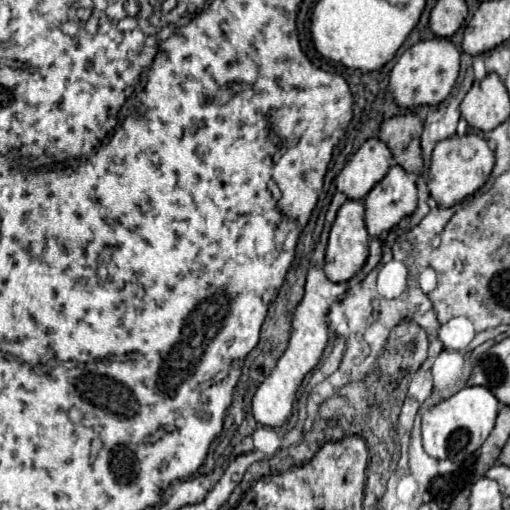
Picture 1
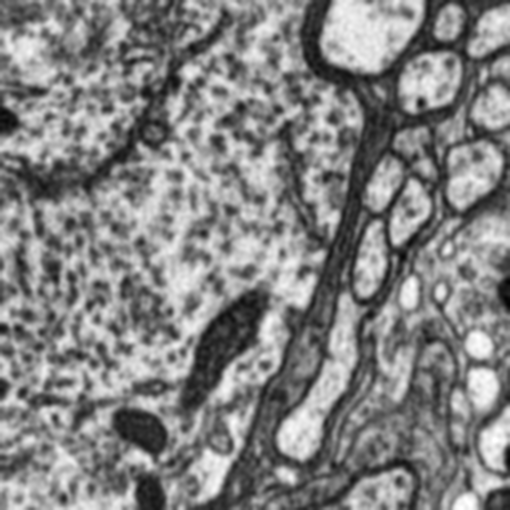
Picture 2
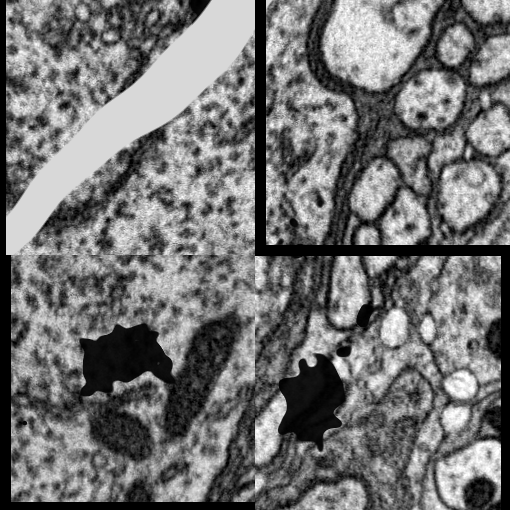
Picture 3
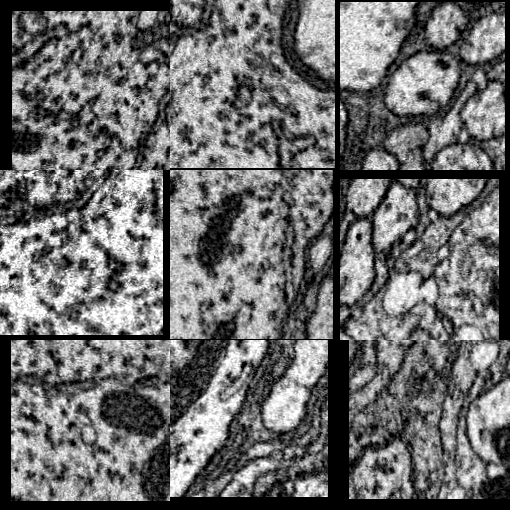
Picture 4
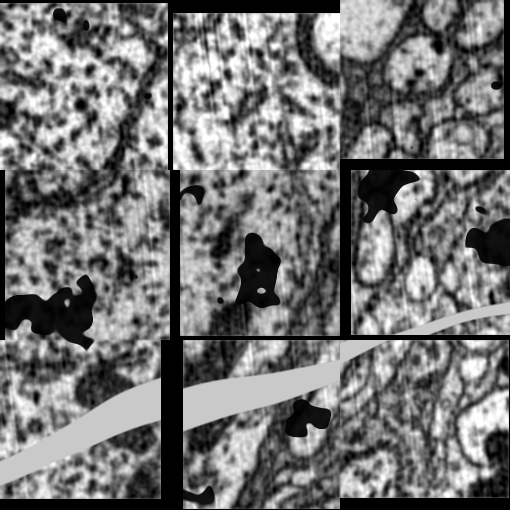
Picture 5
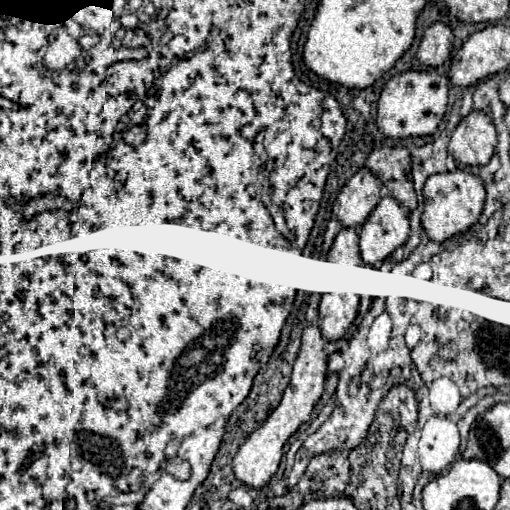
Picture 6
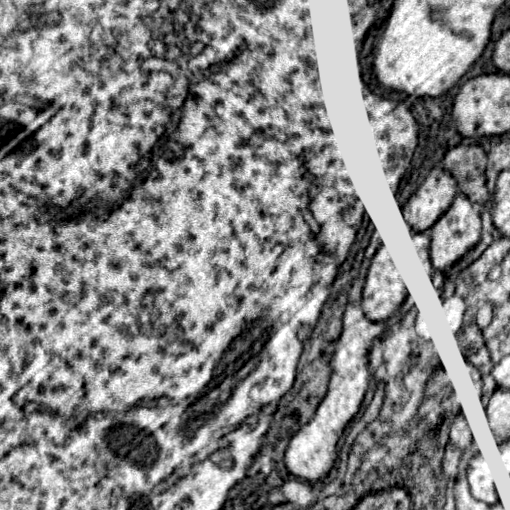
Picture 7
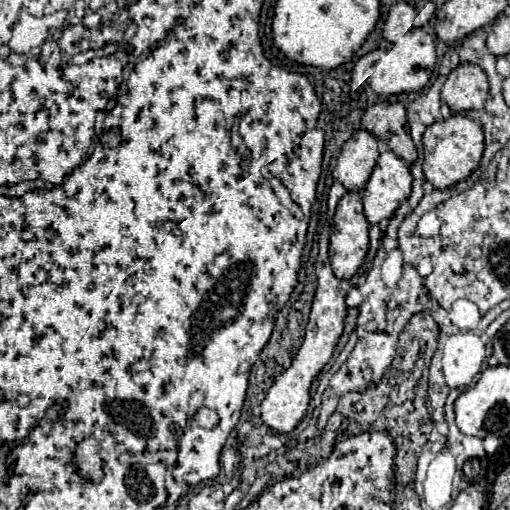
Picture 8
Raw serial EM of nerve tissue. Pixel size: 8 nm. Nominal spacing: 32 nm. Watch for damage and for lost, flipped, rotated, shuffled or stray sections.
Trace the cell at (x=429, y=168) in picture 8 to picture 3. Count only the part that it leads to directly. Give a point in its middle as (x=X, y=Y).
(x=466, y=189)

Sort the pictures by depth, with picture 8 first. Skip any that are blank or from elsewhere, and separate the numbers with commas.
8, 6, 2, 7, 1, 3, 5, 4

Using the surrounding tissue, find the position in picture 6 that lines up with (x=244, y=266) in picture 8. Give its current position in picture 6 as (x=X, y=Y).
(x=232, y=319)

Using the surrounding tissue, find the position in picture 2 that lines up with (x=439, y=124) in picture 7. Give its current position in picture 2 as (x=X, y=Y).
(x=384, y=105)

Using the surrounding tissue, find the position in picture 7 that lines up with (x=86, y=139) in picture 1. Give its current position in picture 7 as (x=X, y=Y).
(x=116, y=185)

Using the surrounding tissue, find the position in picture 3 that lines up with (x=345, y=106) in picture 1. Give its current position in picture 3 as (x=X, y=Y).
(x=351, y=124)

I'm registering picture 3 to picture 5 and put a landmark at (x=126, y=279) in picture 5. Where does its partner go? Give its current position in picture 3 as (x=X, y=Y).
(x=117, y=296)

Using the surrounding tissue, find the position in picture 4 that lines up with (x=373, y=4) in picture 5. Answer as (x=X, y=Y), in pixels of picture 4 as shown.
(x=370, y=31)

